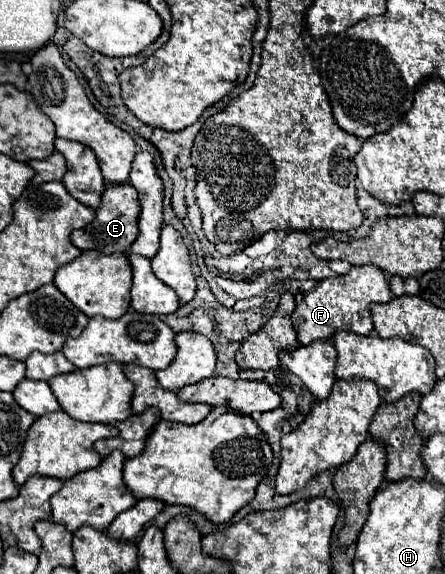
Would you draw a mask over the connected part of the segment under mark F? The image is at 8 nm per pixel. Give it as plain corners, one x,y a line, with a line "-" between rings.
375,265
353,267
347,275
323,279
313,291
309,291
303,301
291,313
293,327
297,331
299,343
309,345
317,339
331,339
337,329
353,331
359,335
369,335
373,331
373,321
369,315
369,305
389,301
393,295
389,291
389,281
385,273

